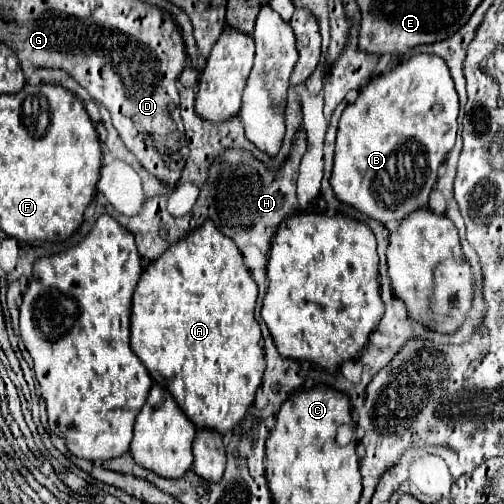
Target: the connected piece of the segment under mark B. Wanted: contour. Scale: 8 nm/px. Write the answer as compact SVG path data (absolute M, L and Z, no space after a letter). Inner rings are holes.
M416 54L396 70L372 78L368 86L360 90L356 102L344 108L340 118L330 178L336 198L382 224L400 222L412 210L426 208L430 190L436 184L438 166L444 162L456 140L458 106L452 76L448 74L448 66L440 56Z

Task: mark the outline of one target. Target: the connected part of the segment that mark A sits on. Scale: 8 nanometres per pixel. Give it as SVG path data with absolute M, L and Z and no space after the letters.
M210 218L172 244L138 280L132 298L130 346L150 376L176 398L178 406L196 426L208 426L226 434L242 422L254 402L254 392L264 374L262 334L254 318L256 296L256 282L244 266L240 250Z

